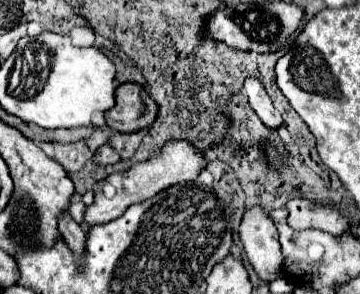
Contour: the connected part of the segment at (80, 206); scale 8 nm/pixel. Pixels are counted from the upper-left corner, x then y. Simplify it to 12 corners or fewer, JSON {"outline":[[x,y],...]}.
{"outline":[[83,201],[71,202],[69,213],[87,234],[91,226],[84,222],[86,205]]}

